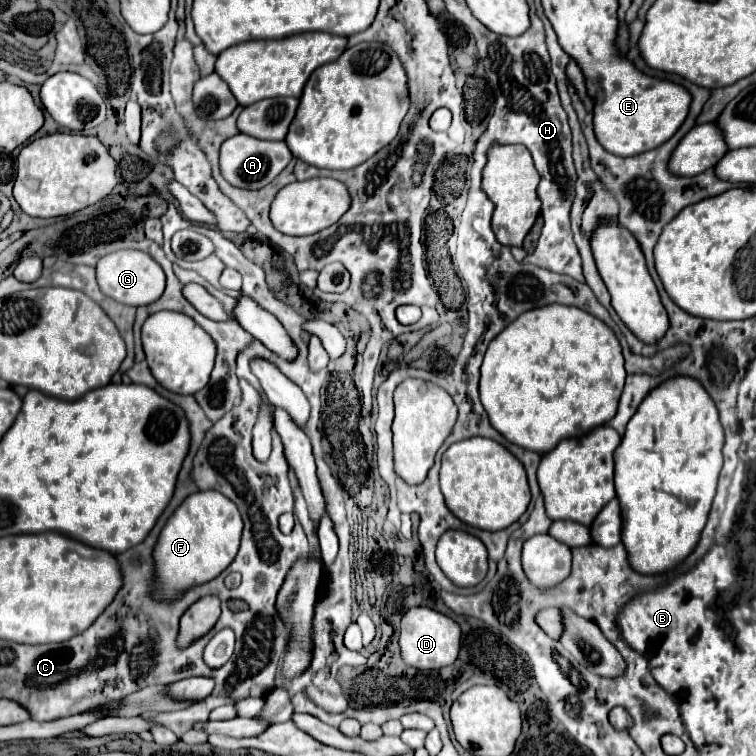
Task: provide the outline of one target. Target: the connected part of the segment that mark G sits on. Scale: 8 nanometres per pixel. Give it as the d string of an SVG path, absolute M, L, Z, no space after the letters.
M116 250L100 258L96 266L96 280L104 296L126 306L146 306L156 302L162 296L166 284L166 276L160 264L140 250Z

